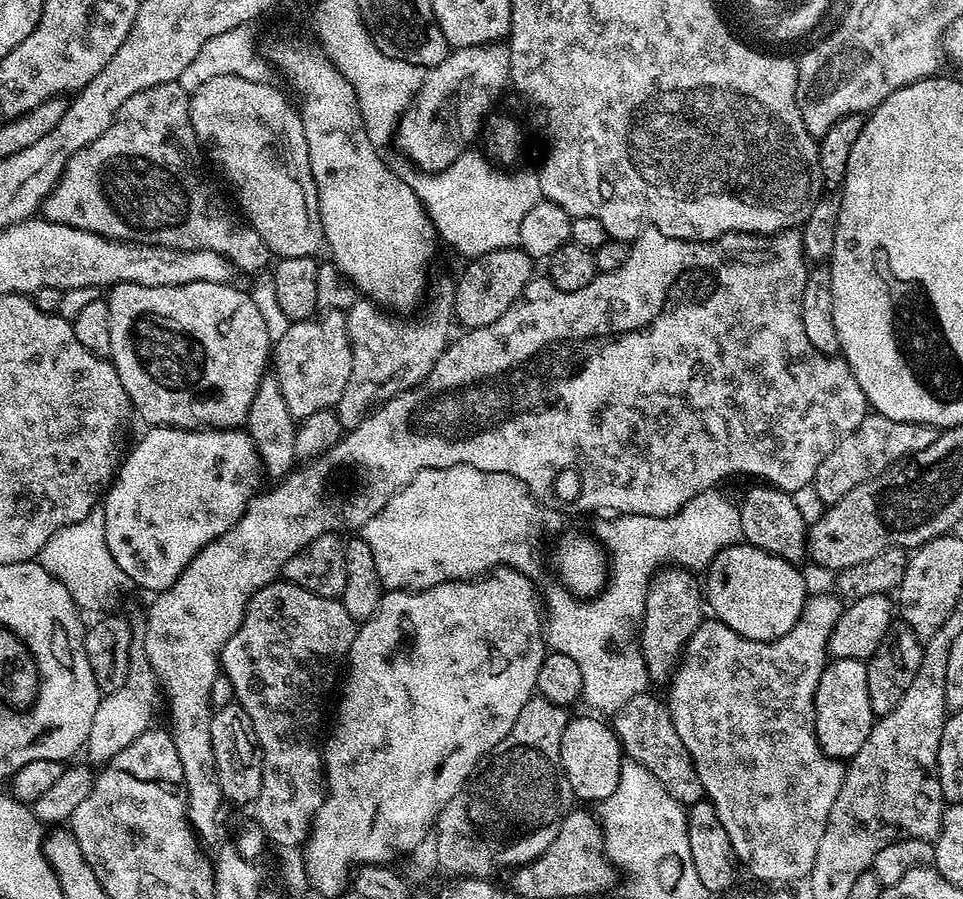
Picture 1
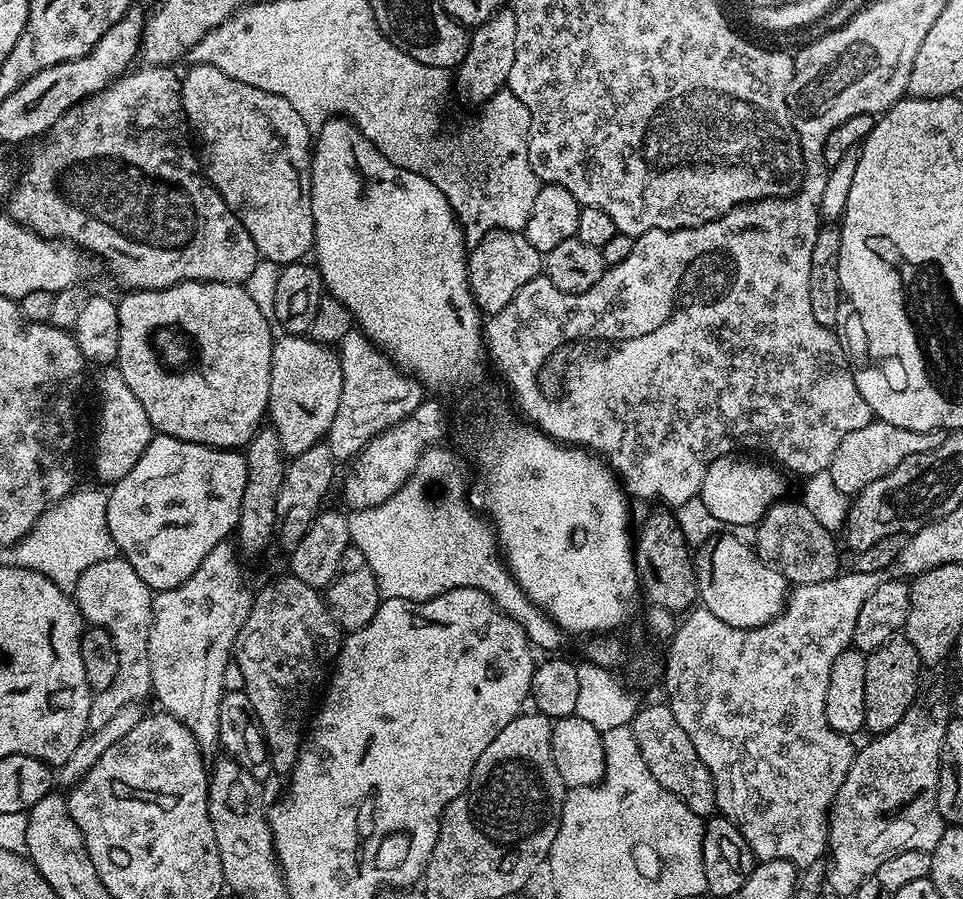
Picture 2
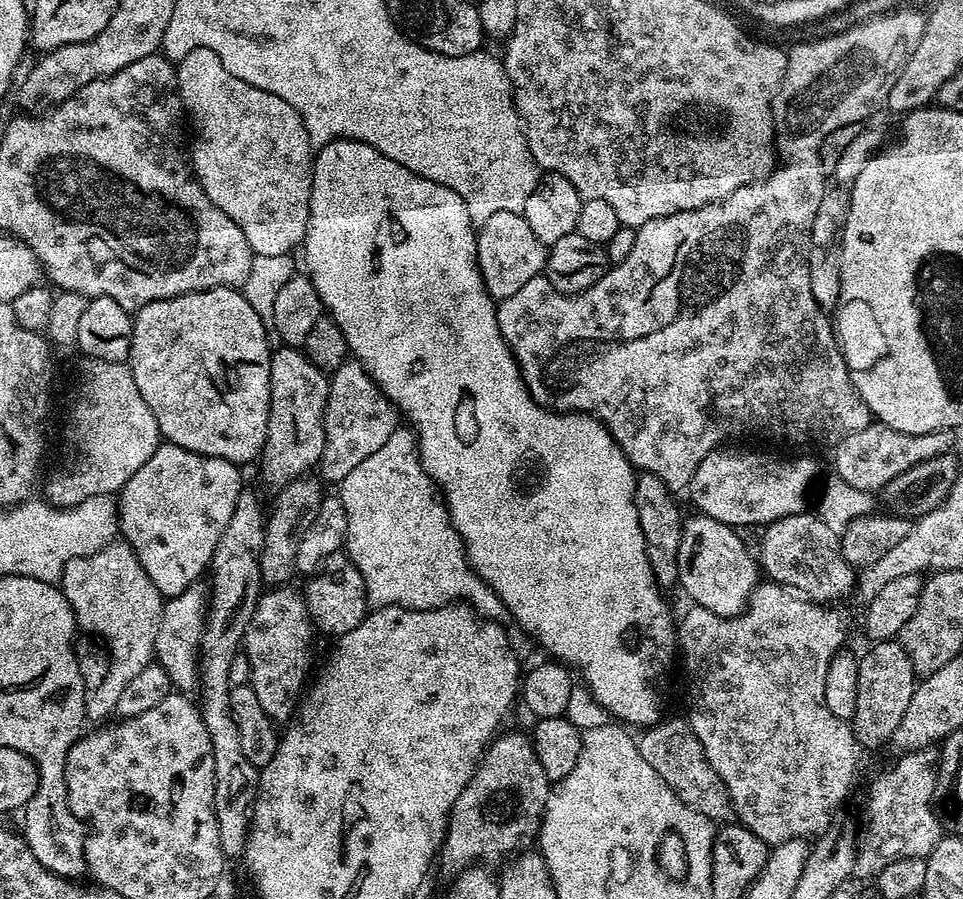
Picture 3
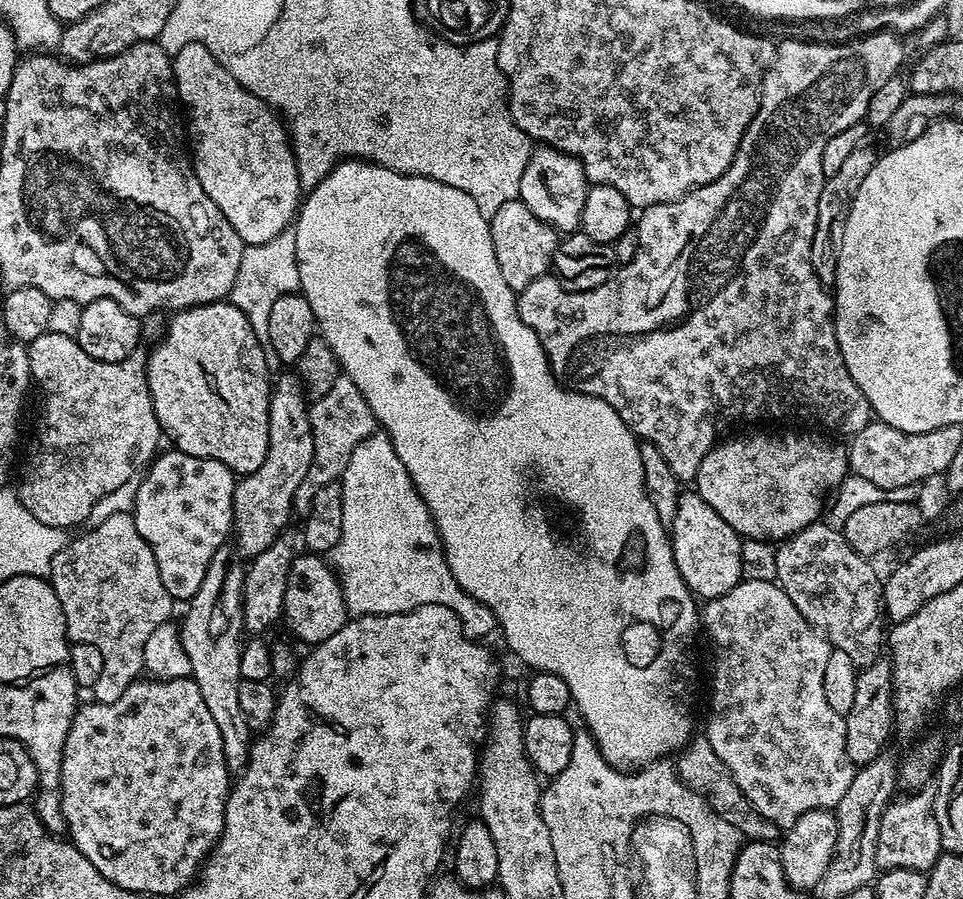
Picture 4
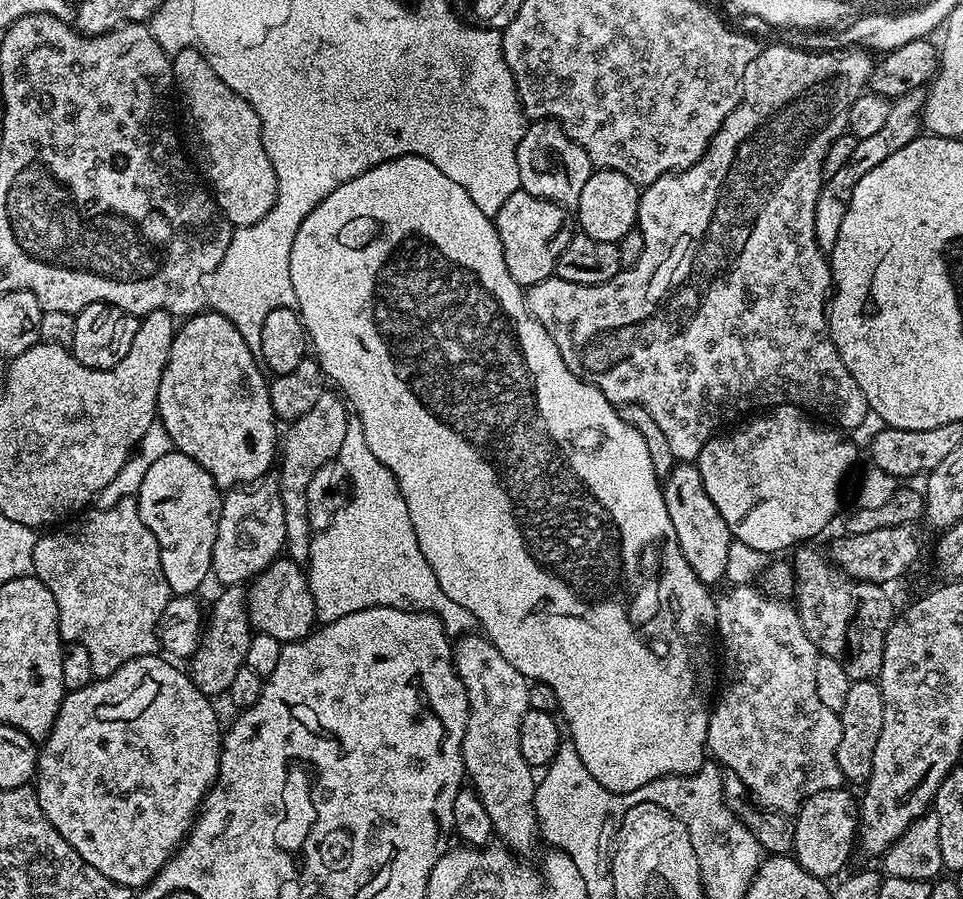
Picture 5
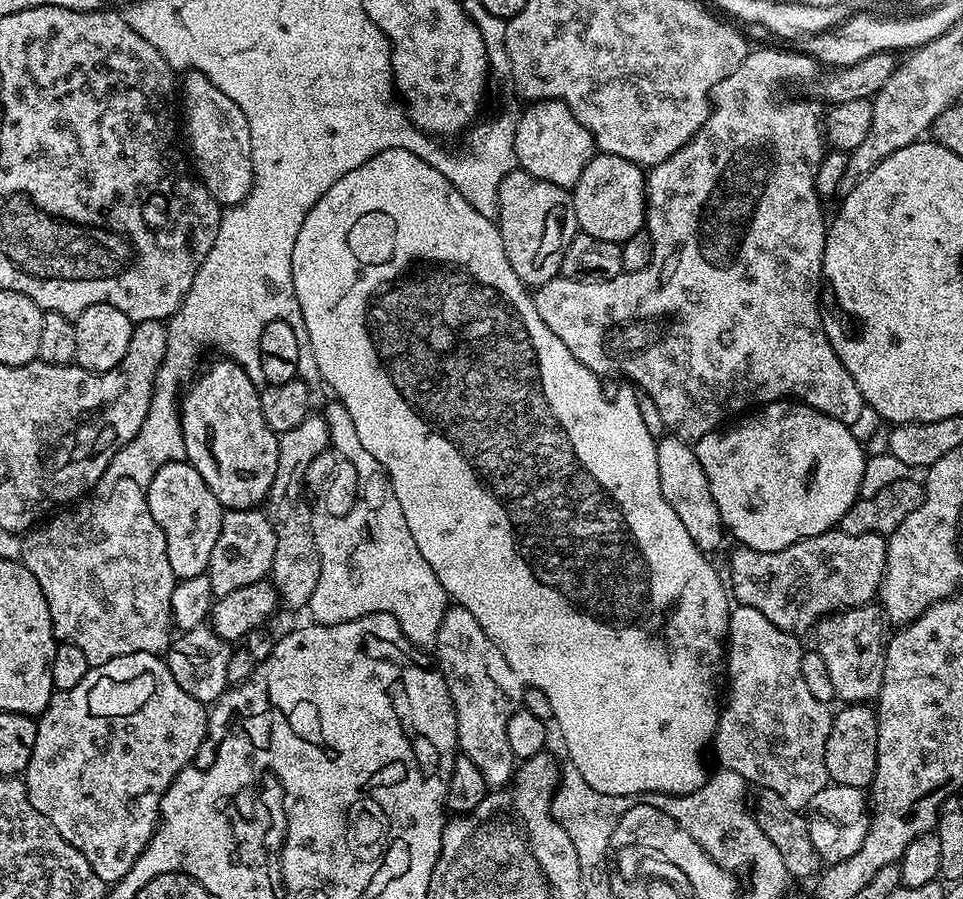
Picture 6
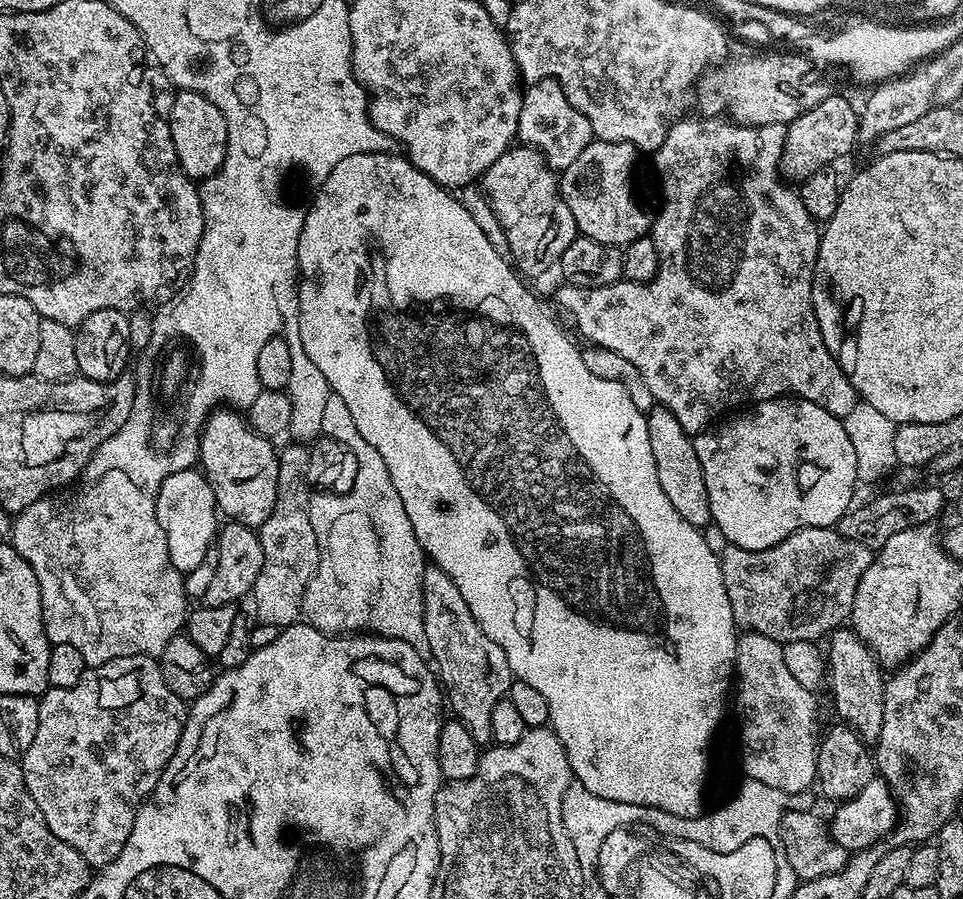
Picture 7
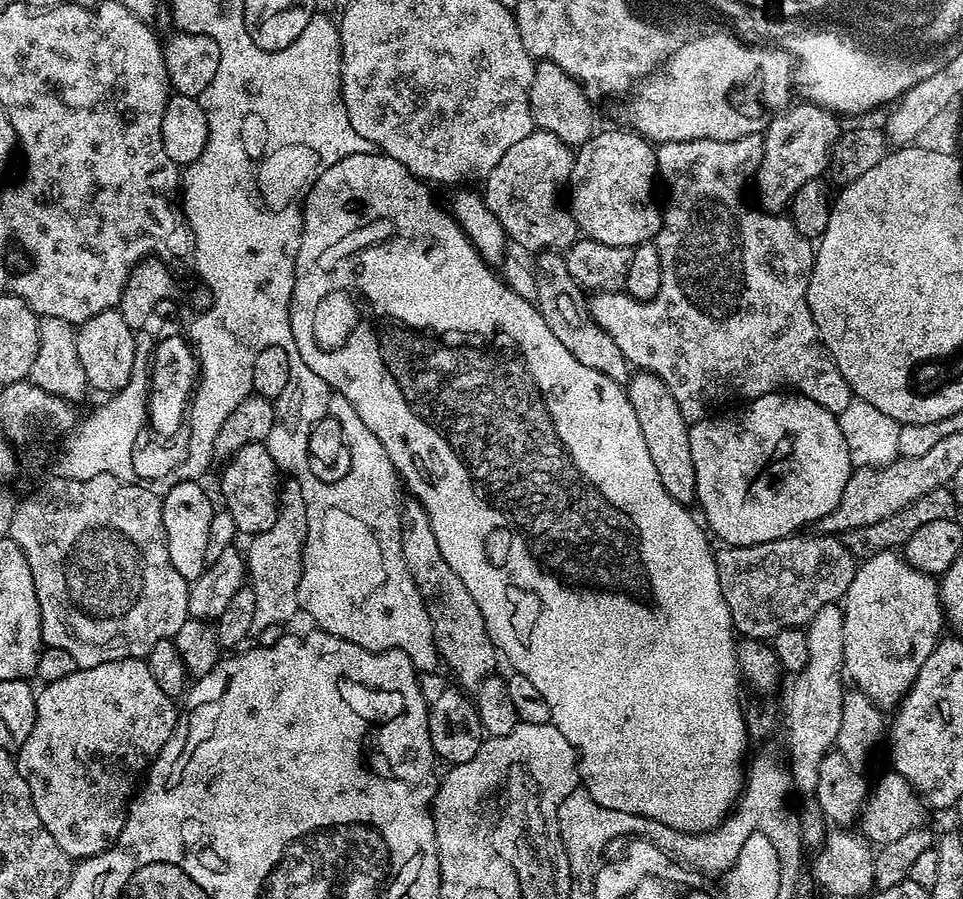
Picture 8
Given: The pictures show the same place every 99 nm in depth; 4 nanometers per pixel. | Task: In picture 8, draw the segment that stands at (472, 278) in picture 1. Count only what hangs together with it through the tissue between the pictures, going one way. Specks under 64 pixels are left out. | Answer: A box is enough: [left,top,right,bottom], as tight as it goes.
[482,130,578,254]

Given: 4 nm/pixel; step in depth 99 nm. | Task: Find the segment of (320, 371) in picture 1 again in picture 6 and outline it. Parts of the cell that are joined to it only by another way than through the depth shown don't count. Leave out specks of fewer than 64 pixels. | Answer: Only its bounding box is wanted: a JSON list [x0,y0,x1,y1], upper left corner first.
[206,507,276,597]

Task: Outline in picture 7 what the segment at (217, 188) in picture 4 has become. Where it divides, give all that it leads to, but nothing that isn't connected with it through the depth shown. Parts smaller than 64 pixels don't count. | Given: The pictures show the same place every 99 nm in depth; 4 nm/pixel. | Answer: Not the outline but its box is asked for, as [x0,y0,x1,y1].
[170,90,228,182]

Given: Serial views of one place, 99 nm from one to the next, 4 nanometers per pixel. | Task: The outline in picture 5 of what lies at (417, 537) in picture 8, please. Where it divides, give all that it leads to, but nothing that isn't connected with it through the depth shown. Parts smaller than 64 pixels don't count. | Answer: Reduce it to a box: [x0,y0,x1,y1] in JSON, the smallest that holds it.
[452,634,538,854]

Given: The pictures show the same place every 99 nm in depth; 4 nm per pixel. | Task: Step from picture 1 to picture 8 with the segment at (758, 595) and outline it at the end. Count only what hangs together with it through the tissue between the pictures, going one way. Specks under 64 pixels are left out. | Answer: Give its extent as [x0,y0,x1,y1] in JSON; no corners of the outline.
[626,370,696,505]

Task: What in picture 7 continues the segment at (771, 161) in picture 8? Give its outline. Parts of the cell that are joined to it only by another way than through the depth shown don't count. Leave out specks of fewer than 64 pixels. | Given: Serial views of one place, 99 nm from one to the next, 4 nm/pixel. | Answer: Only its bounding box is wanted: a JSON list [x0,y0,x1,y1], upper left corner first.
[782,94,860,182]

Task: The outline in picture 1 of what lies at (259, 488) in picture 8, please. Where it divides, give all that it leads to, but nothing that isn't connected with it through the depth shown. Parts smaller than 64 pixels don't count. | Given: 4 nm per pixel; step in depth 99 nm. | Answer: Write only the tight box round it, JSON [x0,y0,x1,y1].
[107,282,270,428]

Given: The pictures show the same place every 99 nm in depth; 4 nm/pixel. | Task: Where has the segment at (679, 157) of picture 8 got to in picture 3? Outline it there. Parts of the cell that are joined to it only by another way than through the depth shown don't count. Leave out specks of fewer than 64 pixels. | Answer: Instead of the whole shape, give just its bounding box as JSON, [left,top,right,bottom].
[496,20,876,490]

